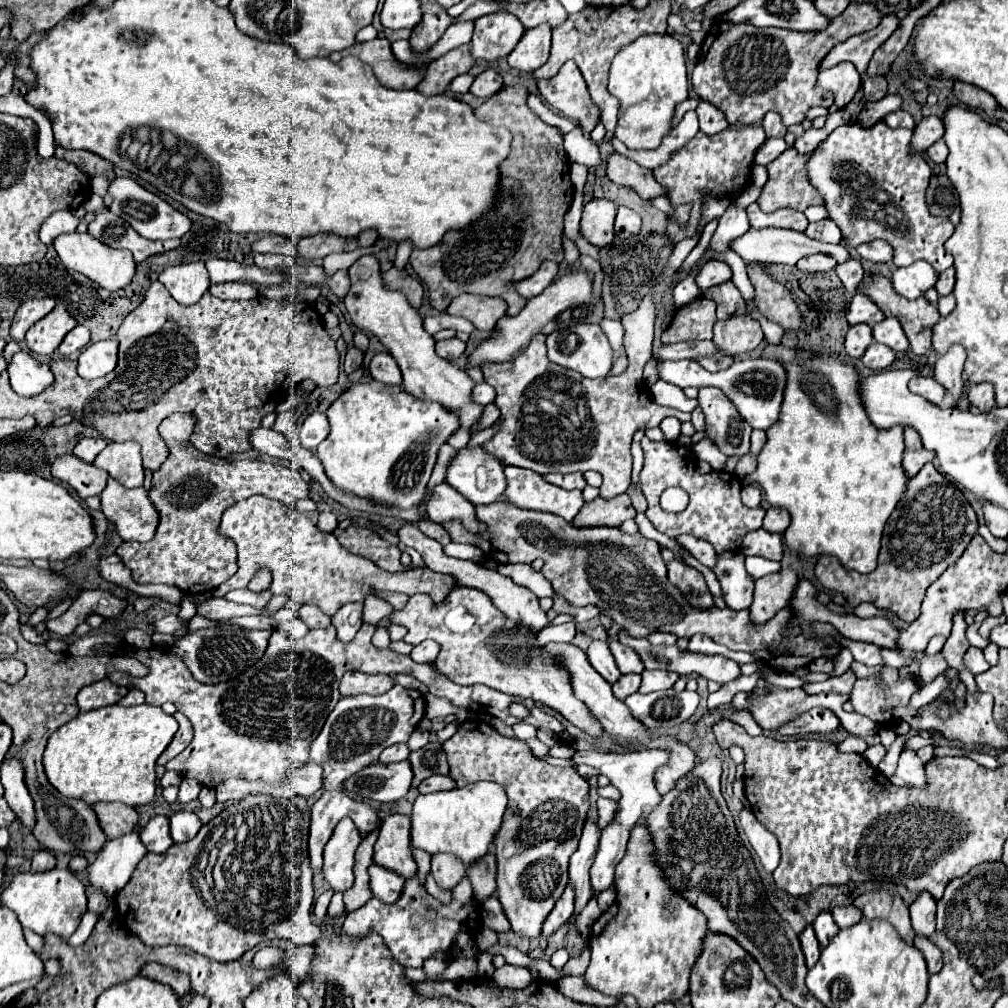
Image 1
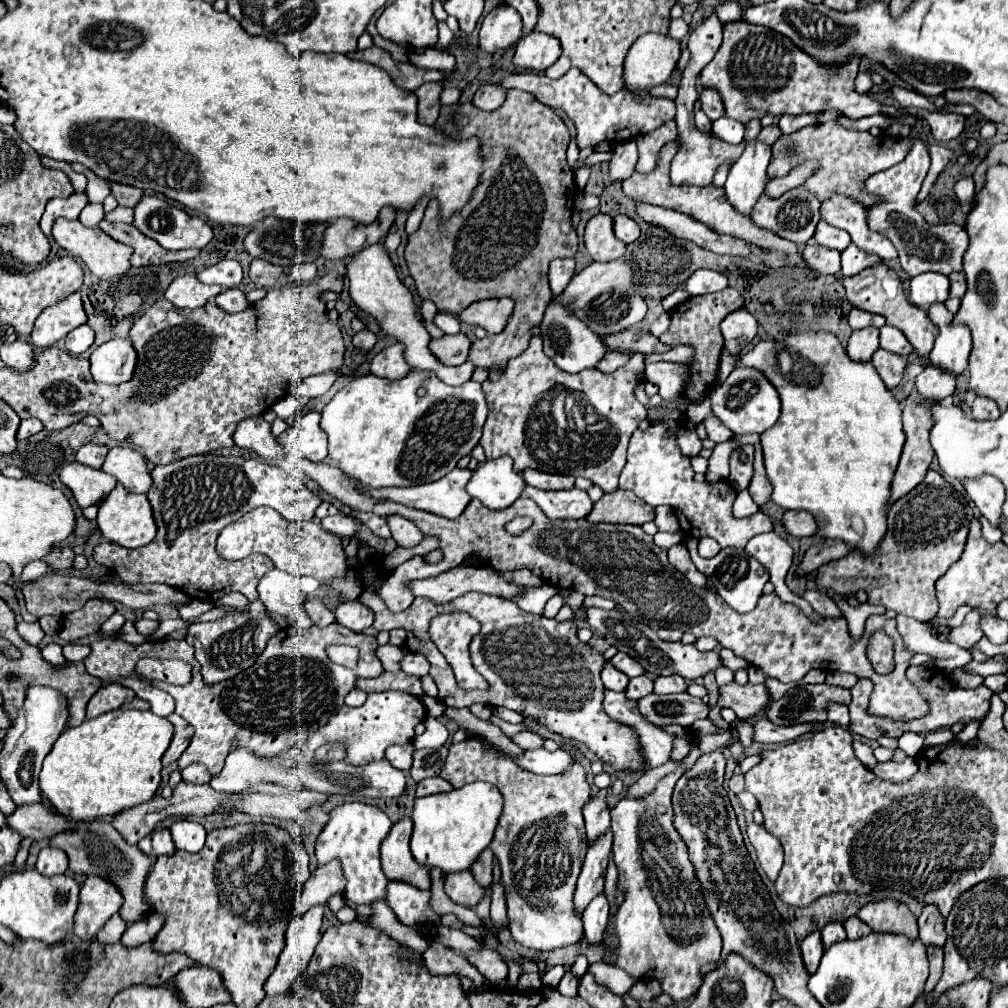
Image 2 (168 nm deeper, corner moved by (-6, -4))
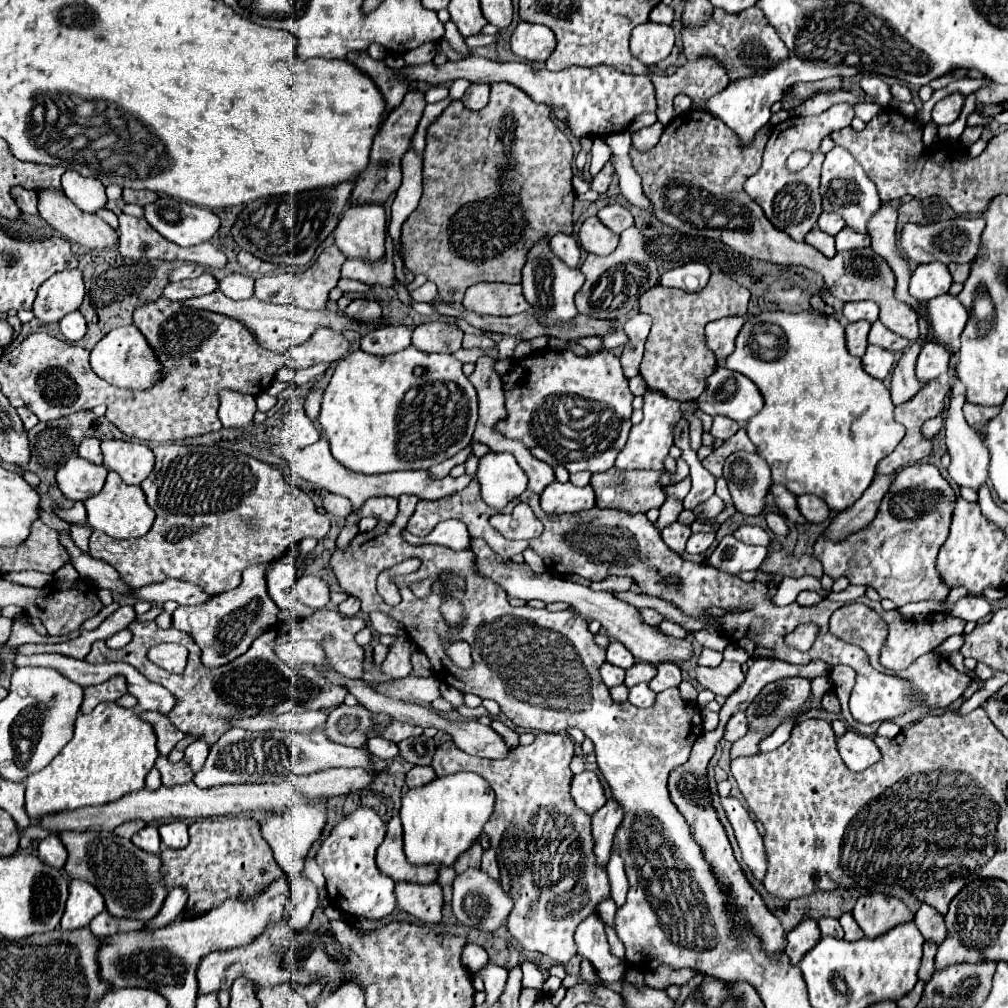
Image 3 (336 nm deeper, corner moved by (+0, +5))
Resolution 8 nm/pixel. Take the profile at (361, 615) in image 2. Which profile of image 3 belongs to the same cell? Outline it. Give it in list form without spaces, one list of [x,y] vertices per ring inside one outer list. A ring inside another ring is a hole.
[[[348,597],[344,603],[338,605],[338,611],[346,617],[354,617],[360,613],[360,601],[356,597]]]

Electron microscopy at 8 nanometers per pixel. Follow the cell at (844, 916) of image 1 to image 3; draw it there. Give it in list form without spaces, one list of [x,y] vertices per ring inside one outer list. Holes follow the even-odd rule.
[[[844,913],[844,915],[840,917],[840,925],[842,925],[842,929],[844,929],[844,939],[846,939],[846,941],[856,941],[856,939],[864,937],[864,933],[862,933],[862,929],[858,927],[858,923],[854,921],[852,913]]]

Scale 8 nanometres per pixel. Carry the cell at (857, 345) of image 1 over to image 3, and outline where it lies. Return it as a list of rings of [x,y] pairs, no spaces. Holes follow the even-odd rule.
[[[854,321],[846,325],[846,345],[854,357],[864,355],[868,347],[868,331],[870,331],[868,321]]]

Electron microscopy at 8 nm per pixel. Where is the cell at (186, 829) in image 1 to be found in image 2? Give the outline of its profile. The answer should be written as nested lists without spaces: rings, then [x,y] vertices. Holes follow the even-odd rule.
[[[192,820],[174,822],[170,828],[170,834],[172,834],[176,850],[184,850],[184,852],[198,852],[206,840],[204,826]]]

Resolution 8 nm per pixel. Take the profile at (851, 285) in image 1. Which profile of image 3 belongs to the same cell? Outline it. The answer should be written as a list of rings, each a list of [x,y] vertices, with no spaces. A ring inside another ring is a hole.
[[[844,227],[836,235],[836,251],[850,251],[850,249],[864,249],[864,247],[870,247],[870,235],[856,233],[848,227]]]

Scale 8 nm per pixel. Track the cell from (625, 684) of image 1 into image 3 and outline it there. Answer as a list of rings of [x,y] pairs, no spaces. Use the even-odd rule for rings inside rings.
[[[636,663],[626,671],[626,679],[624,685],[626,687],[634,687],[638,683],[648,683],[652,677],[656,675],[656,665],[650,663]]]

